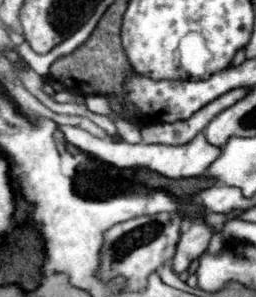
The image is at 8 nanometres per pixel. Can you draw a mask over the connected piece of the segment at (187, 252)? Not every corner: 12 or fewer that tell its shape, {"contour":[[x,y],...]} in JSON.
{"contour":[[199,222],[181,234],[171,268],[185,272],[207,250],[211,228]]}

